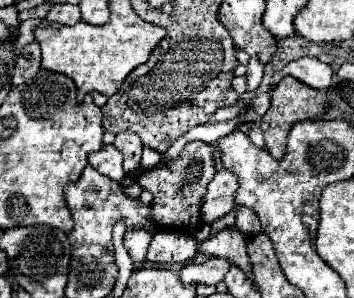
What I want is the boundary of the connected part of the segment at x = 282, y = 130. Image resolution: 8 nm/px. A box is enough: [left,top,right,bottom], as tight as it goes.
[261,76,327,158]

